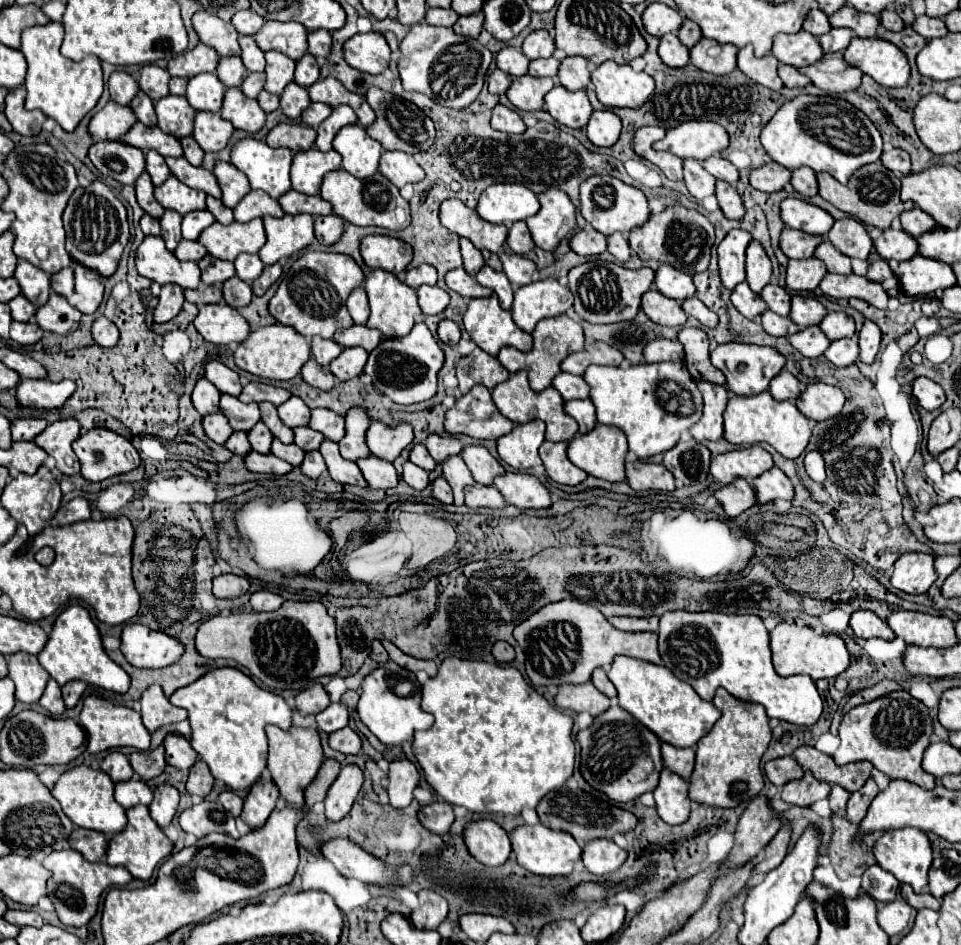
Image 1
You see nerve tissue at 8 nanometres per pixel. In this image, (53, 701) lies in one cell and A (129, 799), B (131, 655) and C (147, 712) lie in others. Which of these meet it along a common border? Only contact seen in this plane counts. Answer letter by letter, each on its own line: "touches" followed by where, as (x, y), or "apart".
A: apart
B: apart
C: apart

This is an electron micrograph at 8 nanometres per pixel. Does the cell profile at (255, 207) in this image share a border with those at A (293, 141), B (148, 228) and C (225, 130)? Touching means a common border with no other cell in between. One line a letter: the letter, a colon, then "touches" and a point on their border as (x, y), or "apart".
A: apart
B: apart
C: apart

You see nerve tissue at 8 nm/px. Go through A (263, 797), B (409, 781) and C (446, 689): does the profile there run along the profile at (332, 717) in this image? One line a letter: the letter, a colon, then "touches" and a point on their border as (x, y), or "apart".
A: apart
B: apart
C: apart

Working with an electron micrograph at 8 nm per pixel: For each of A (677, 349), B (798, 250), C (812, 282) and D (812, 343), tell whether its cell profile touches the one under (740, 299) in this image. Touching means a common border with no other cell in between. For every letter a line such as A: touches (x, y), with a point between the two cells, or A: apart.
A: apart
B: apart
C: apart
D: apart

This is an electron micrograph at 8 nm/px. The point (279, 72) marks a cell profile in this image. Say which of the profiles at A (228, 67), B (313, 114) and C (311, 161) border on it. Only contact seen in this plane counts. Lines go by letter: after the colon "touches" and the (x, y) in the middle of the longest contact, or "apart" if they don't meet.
A: apart
B: apart
C: apart

